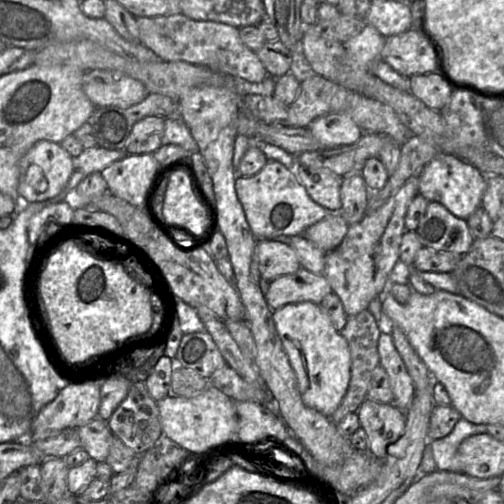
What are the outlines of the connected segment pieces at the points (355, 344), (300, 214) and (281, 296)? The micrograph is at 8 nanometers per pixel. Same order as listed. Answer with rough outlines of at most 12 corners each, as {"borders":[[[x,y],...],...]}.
{"borders":[[[368,309],[348,316],[351,379],[330,416],[338,424],[367,399],[381,330]],[[275,160],[235,190],[257,241],[337,213]],[[301,267],[269,283],[272,310],[320,304],[331,293],[323,274]]]}

